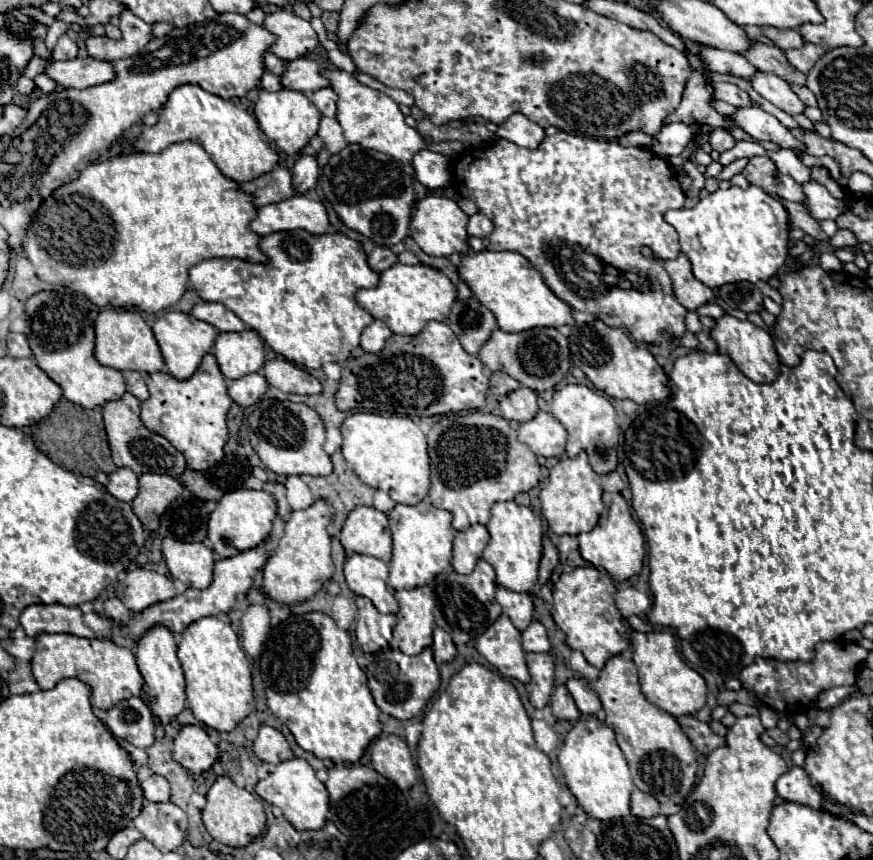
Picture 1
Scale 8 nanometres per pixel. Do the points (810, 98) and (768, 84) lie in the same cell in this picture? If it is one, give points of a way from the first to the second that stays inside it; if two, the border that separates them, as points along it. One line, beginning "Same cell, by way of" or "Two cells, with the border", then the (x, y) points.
Two cells, with the border (791, 85), (792, 89), (800, 96), (800, 99), (807, 106)

